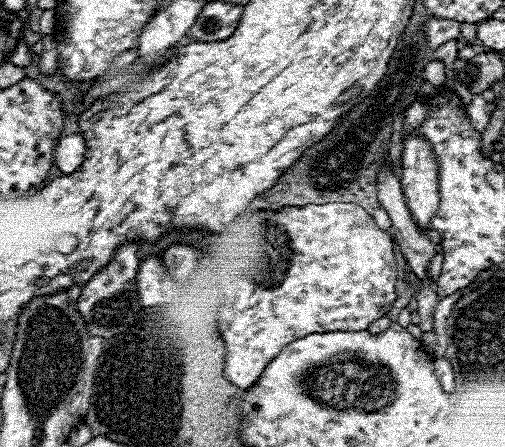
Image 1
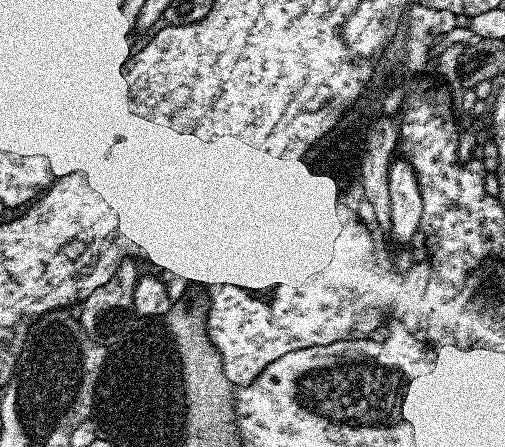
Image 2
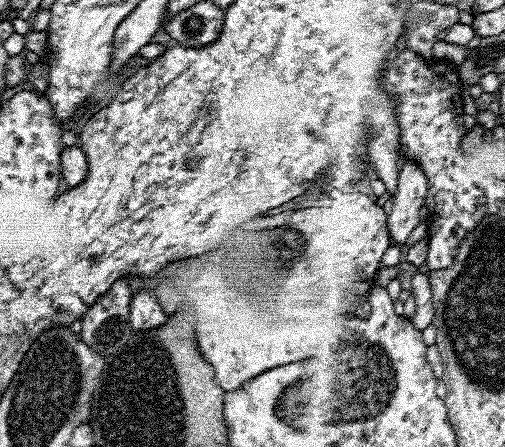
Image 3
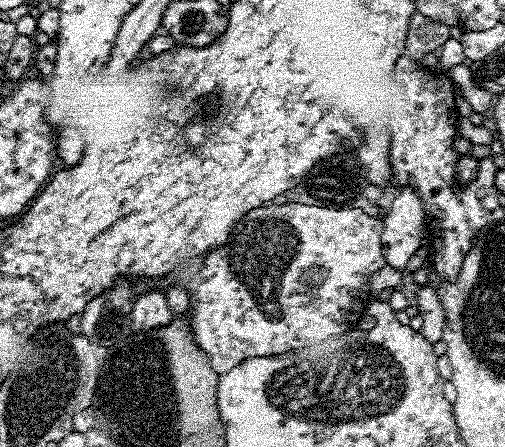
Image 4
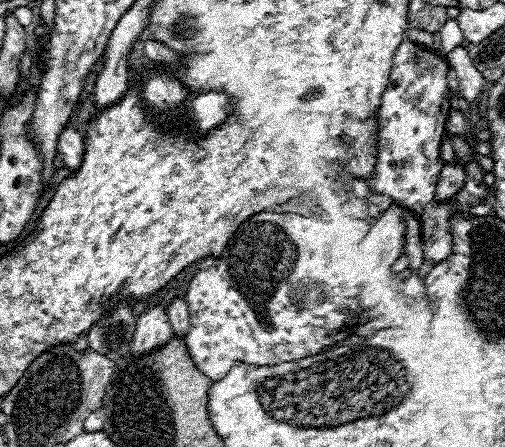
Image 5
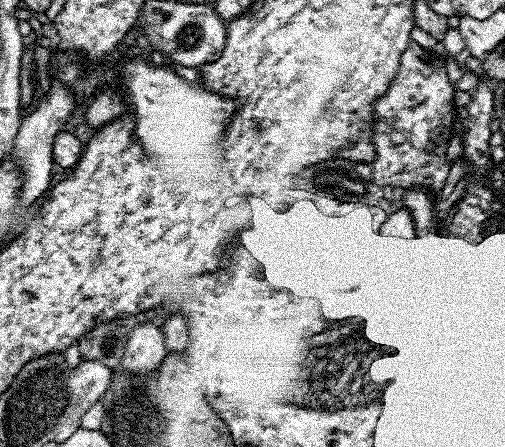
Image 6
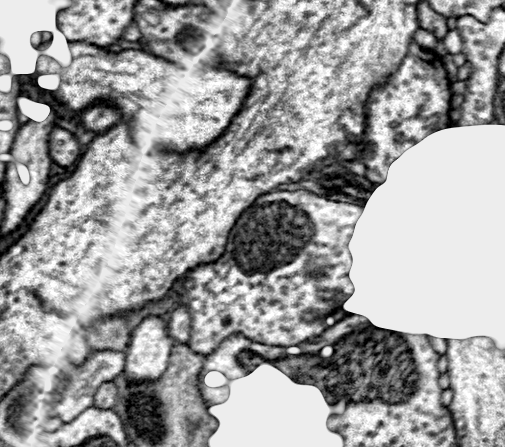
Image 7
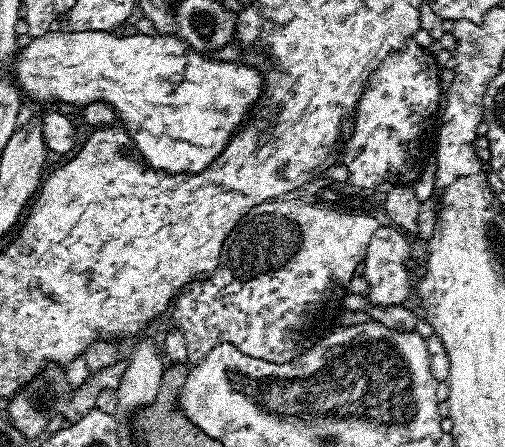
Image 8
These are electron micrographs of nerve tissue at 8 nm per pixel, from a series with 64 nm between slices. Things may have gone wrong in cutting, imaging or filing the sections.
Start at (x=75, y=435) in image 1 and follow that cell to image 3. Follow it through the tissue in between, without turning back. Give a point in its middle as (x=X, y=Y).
(x=83, y=440)

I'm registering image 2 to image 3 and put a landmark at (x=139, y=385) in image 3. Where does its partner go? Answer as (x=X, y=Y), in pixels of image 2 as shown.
(x=139, y=374)

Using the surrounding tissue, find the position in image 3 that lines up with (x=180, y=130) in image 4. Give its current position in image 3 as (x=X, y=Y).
(x=179, y=144)

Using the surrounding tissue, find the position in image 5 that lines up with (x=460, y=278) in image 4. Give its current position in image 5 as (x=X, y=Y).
(x=451, y=270)

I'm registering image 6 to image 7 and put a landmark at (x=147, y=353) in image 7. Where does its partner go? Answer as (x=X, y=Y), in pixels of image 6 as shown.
(x=140, y=371)

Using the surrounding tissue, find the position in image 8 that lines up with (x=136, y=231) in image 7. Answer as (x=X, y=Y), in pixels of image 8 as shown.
(x=133, y=245)

